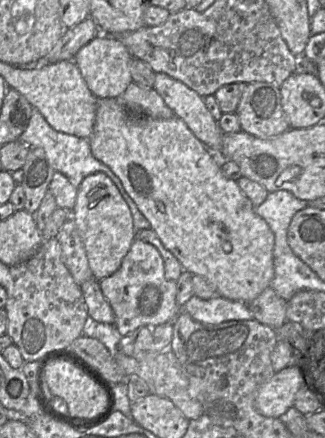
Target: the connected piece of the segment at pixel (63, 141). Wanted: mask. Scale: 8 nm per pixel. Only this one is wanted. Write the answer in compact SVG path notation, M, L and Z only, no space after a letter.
M33 107L28 126L26 130L20 135L18 140L27 145L31 145L30 147L42 148L45 151L46 157L51 167L55 171L65 175L69 182L76 188L80 186L85 177L97 172L104 173L112 180L121 196L127 203L133 218L133 228L135 230L135 233L139 230L150 228L150 223L138 210L134 201L125 191L120 179L111 171L108 166L98 161L92 155L89 139L84 139L74 135L56 131L48 124L44 116L38 111L38 109Z

